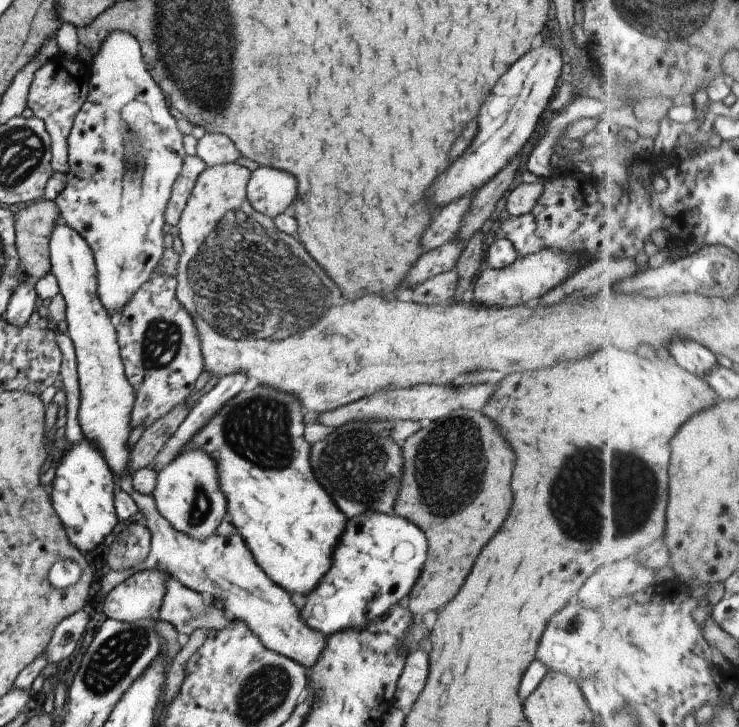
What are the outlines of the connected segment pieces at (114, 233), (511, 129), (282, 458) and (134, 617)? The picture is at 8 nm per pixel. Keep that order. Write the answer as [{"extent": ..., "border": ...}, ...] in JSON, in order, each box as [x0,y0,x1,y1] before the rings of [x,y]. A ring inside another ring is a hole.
[{"extent":[54,31,185,319],"border":[[[115,31],[107,37],[102,44],[100,51],[94,56],[91,62],[91,76],[89,77],[89,92],[85,98],[84,105],[76,114],[72,129],[68,139],[68,159],[69,170],[66,178],[68,184],[60,192],[60,195],[54,200],[57,205],[59,216],[63,222],[72,228],[89,245],[92,250],[95,266],[97,269],[97,296],[101,306],[107,311],[112,319],[117,319],[122,310],[129,304],[130,300],[137,294],[138,290],[150,280],[153,270],[158,267],[163,259],[162,254],[165,250],[165,234],[163,232],[165,224],[165,211],[171,198],[172,188],[176,178],[180,175],[183,159],[185,158],[185,149],[183,146],[183,135],[178,130],[177,121],[170,114],[168,102],[161,92],[159,85],[152,79],[148,66],[144,63],[143,55],[139,43],[129,33]]]},{"extent":[430,37,563,204],"border":[[[540,37],[534,48],[525,53],[520,62],[508,70],[508,74],[500,76],[478,114],[480,136],[474,138],[470,148],[456,162],[452,162],[448,172],[444,172],[444,176],[440,176],[430,188],[430,194],[438,204],[449,204],[476,192],[520,154],[522,146],[528,142],[538,120],[554,98],[563,66],[561,51],[548,38]]]},{"extent":[187,385,348,601],"border":[[[258,385],[254,390],[244,390],[244,392],[240,392],[235,398],[232,398],[220,410],[219,414],[216,414],[214,419],[187,445],[187,447],[203,449],[217,463],[221,481],[220,489],[227,501],[227,510],[232,515],[231,524],[240,531],[243,542],[266,576],[272,580],[274,585],[278,585],[285,592],[292,594],[294,600],[297,601],[310,595],[318,588],[324,576],[330,571],[333,564],[333,553],[339,546],[340,538],[347,528],[348,521],[347,517],[338,510],[338,506],[332,502],[324,488],[315,480],[312,473],[309,462],[311,445],[306,442],[303,436],[305,428],[303,423],[304,414],[300,412],[300,408],[302,406],[300,406],[300,402],[296,402],[294,396],[284,392],[276,392],[276,390],[272,390],[271,386],[264,388]]]},{"extent":[106,569,168,623],"border":[[[155,569],[131,575],[106,596],[106,617],[124,623],[152,619],[154,612],[161,608],[168,577],[167,573]]]}]

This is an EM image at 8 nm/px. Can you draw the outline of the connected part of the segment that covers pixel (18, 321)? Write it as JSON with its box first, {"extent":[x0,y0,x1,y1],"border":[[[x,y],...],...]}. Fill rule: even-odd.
{"extent":[3,276,38,327],"border":[[[28,276],[17,287],[17,290],[10,298],[6,313],[3,320],[14,327],[24,327],[28,325],[28,321],[35,309],[35,302],[38,294],[28,281]]]}

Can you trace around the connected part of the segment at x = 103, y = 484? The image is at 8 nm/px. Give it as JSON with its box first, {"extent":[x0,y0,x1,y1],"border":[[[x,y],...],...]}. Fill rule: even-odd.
{"extent":[49,437,121,554],"border":[[[86,437],[65,451],[56,465],[56,476],[49,487],[54,511],[62,520],[72,545],[86,554],[102,542],[109,542],[121,526],[115,514],[115,476],[108,467],[103,453]]]}

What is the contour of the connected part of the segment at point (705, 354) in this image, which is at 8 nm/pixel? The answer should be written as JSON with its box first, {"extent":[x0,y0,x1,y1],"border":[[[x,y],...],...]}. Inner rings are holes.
{"extent":[668,339,719,377],"border":[[[679,339],[668,349],[684,369],[700,377],[708,377],[719,366],[718,356],[698,342]]]}

